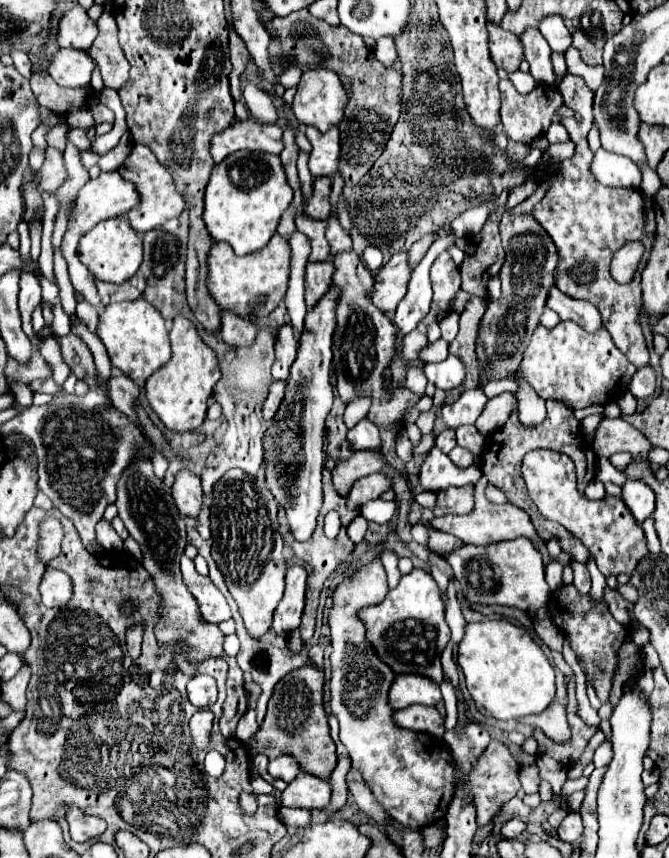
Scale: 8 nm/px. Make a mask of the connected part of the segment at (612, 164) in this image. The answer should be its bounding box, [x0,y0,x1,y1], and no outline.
[590,148,642,186]

